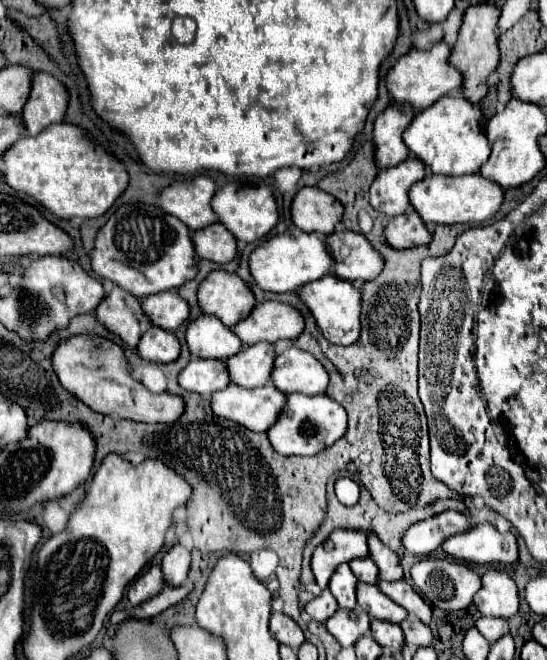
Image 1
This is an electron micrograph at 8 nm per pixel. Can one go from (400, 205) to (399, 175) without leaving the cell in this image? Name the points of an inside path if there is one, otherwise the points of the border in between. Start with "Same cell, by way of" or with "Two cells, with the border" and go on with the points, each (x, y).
Same cell, by way of (392, 184)

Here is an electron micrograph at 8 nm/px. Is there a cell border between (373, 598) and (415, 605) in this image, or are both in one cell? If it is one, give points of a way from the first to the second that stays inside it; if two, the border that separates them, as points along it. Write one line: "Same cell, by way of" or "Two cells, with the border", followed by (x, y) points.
Two cells, with the border (377, 584), (377, 587), (391, 601), (400, 605), (409, 615)

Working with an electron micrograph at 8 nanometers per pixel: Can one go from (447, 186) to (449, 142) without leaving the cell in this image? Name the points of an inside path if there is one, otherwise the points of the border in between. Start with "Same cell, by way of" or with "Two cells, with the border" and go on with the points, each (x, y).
Two cells, with the border (429, 173), (434, 176), (458, 177), (463, 175), (472, 175), (478, 172)

